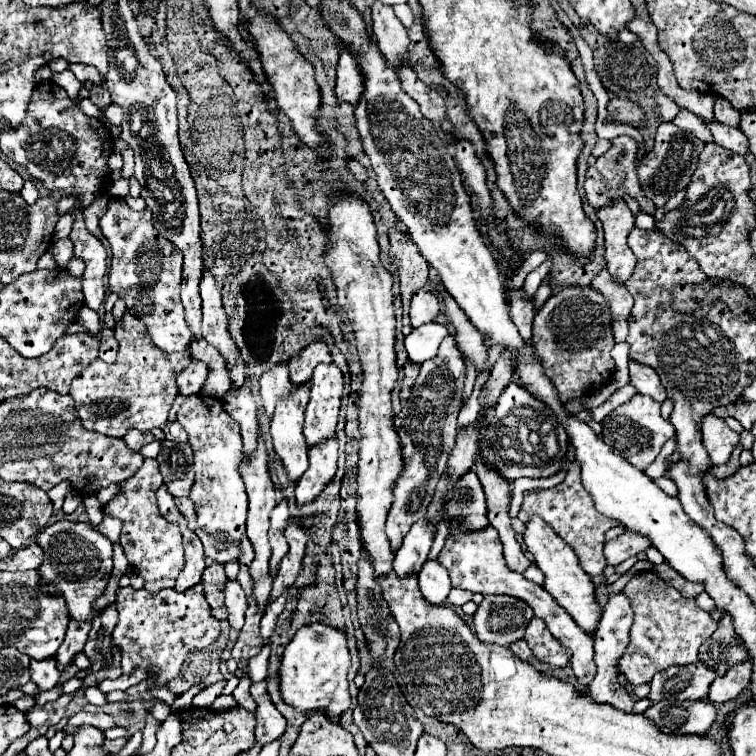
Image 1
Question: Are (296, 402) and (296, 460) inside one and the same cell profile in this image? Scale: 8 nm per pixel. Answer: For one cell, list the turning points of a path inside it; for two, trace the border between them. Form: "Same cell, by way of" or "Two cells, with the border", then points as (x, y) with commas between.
Same cell, by way of (291, 431)

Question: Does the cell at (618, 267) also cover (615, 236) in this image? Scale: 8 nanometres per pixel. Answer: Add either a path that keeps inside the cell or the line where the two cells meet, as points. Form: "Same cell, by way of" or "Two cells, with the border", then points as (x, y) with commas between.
Same cell, by way of (615, 252)

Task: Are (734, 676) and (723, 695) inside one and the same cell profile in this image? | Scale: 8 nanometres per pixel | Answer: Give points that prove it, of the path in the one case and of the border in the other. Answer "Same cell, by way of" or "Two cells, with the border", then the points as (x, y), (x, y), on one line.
Same cell, by way of (727, 684)

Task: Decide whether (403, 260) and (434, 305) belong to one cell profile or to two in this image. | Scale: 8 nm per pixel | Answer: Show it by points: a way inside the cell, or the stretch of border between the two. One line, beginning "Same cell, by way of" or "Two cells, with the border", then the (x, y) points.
Two cells, with the border (413, 328), (413, 326), (410, 324), (409, 317), (412, 298), (418, 290), (428, 288)

